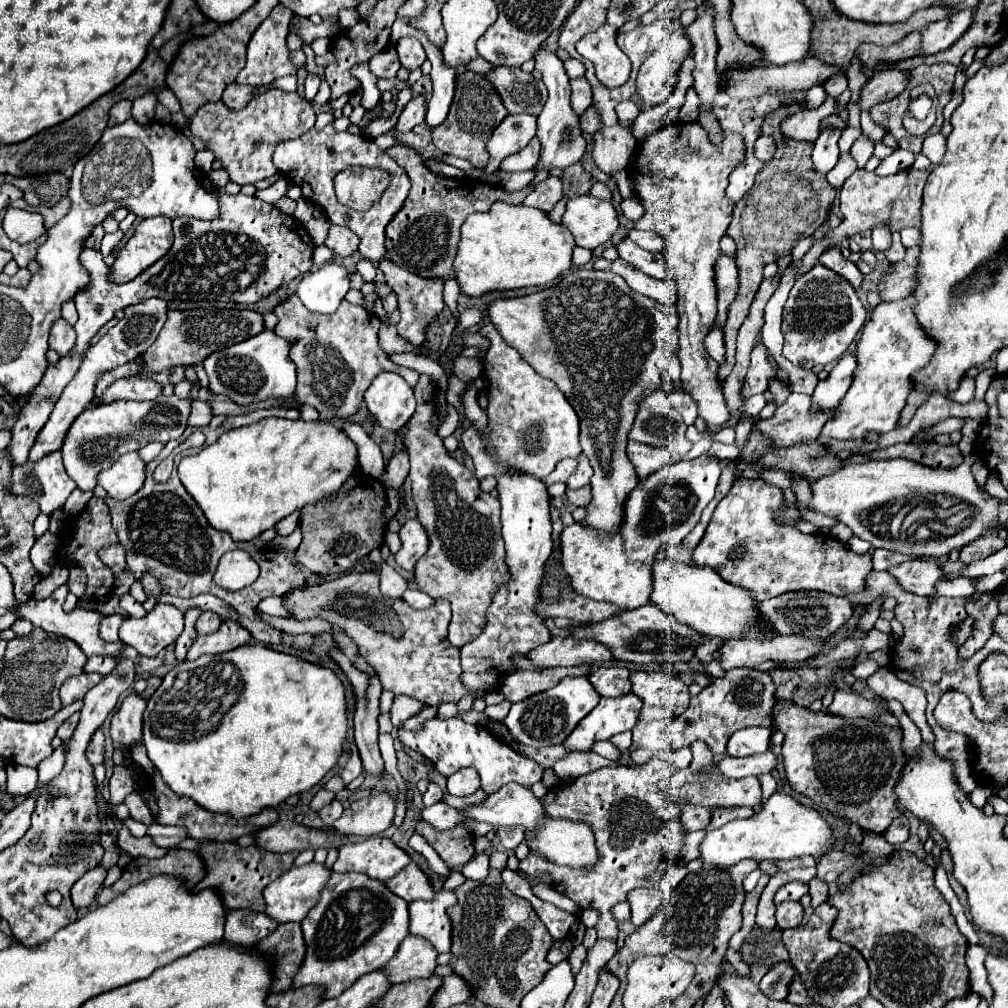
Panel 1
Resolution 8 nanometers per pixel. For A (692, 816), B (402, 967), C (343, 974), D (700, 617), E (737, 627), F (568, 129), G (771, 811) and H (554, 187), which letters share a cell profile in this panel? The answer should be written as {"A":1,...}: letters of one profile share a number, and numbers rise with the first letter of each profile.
{"A":1,"B":2,"C":3,"D":4,"E":4,"F":5,"G":6,"H":7}

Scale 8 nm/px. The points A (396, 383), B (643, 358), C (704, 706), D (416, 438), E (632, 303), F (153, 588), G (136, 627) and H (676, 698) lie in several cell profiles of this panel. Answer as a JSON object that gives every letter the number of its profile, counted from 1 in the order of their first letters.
{"A":1,"B":2,"C":3,"D":4,"E":2,"F":5,"G":6,"H":7}

